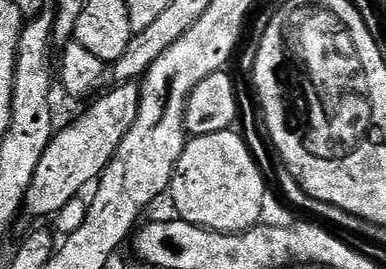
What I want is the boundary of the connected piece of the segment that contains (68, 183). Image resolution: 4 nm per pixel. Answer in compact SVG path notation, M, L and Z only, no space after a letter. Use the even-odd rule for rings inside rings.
M136 81L122 82L112 88L114 90L106 89L100 96L94 97L88 103L90 106L74 122L67 123L62 130L60 127L39 156L29 189L23 195L24 205L29 205L31 213L59 213L84 186L92 187L100 178L122 136L129 130L131 116L137 112L139 86Z

